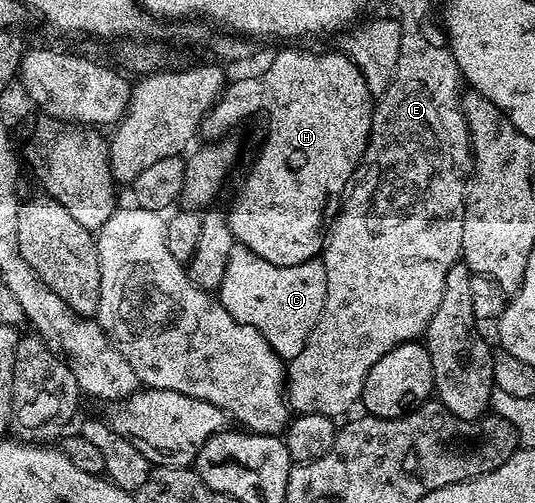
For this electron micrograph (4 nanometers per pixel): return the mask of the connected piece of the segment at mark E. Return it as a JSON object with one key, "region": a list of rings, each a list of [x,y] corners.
{"region":[[[415,17],[412,21],[402,22],[402,37],[400,39],[400,55],[397,59],[396,73],[382,96],[378,98],[371,114],[371,134],[367,140],[367,150],[363,153],[358,170],[353,178],[353,184],[346,190],[328,230],[327,240],[321,254],[325,267],[325,307],[305,343],[305,347],[293,358],[285,369],[285,400],[296,414],[320,413],[332,419],[339,416],[358,402],[363,395],[365,375],[373,371],[373,363],[381,359],[381,355],[389,355],[393,347],[404,345],[406,341],[419,341],[426,334],[429,319],[433,319],[433,311],[437,311],[437,303],[441,303],[441,291],[445,291],[445,275],[449,275],[449,267],[460,260],[463,251],[463,220],[465,219],[465,199],[467,185],[465,179],[470,178],[473,168],[471,155],[471,133],[467,130],[467,120],[463,114],[461,104],[461,74],[455,56],[446,44],[438,45],[431,37],[423,32],[427,25],[421,18]]]}

